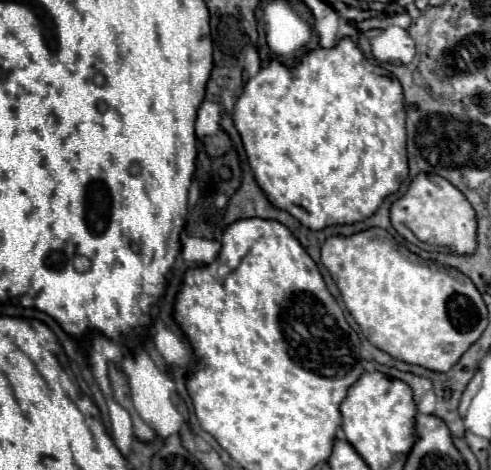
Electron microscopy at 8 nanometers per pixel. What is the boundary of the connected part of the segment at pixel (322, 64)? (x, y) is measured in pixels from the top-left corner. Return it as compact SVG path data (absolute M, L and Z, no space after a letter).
M340 38L332 48L316 48L300 62L284 66L272 60L252 76L234 104L234 126L242 136L256 182L276 208L284 208L306 228L352 224L372 216L382 200L396 192L408 176L404 96L398 78L370 62L352 38Z

